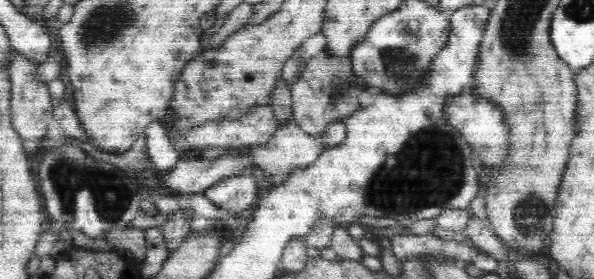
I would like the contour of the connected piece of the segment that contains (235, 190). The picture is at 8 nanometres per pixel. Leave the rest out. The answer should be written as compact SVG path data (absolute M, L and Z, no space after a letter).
M252 173L239 174L221 179L204 191L204 195L214 205L228 209L236 216L258 201L258 183Z

